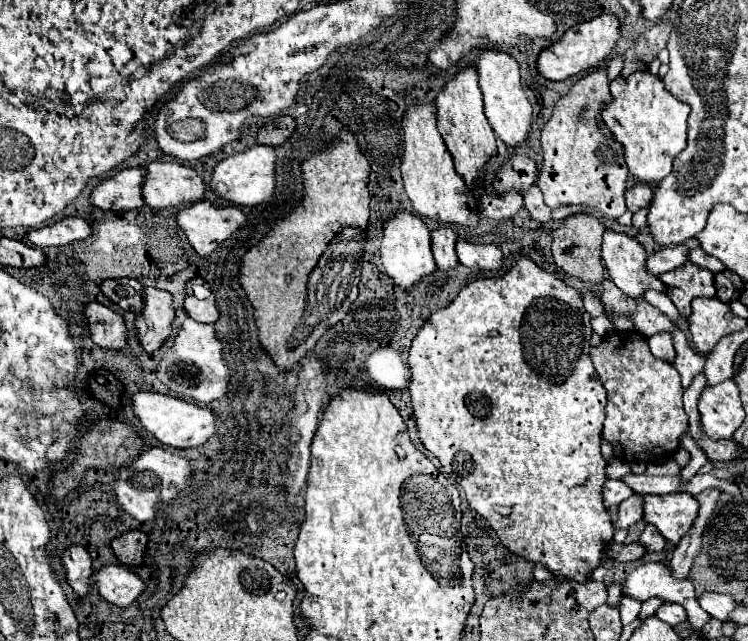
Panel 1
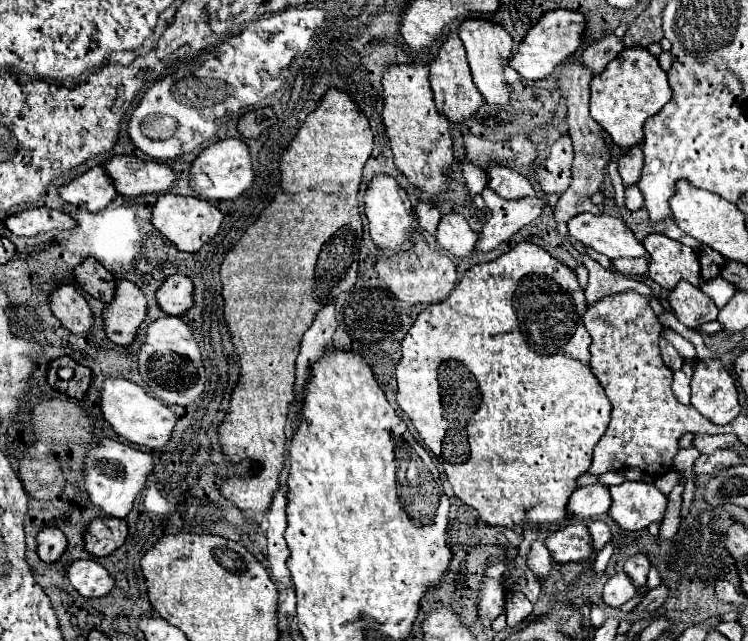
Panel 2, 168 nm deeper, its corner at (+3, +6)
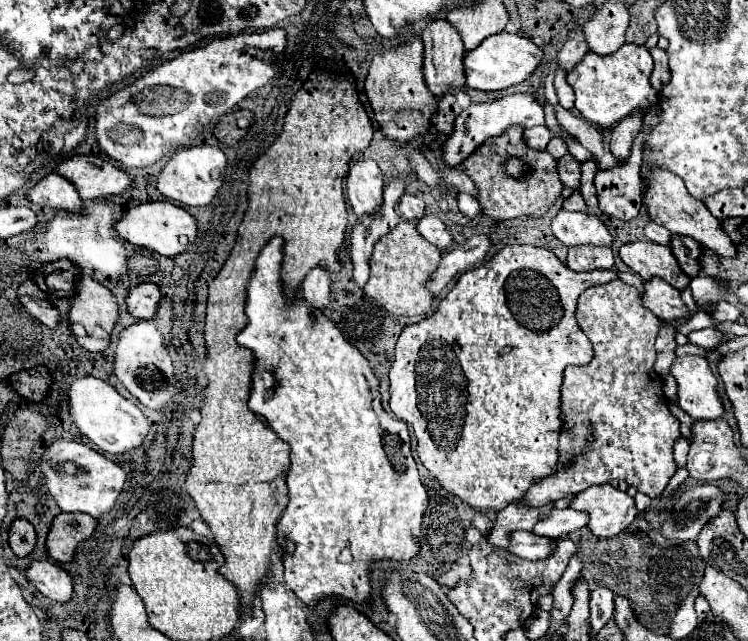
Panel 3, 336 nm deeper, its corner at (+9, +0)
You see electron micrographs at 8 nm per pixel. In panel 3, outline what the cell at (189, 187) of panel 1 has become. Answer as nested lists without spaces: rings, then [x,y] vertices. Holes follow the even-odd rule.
[[[77,155],[59,163],[57,171],[77,187],[83,201],[123,195],[135,183],[127,171],[121,171],[99,155]]]

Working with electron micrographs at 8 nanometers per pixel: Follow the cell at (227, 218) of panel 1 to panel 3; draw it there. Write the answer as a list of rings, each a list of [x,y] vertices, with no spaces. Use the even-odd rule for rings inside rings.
[[[149,201],[143,205],[137,205],[133,209],[127,211],[125,217],[121,217],[121,221],[115,225],[117,233],[139,247],[147,247],[159,255],[165,257],[175,257],[179,253],[185,251],[185,247],[189,245],[189,241],[197,239],[197,219],[187,213],[183,207],[171,203],[171,201]]]

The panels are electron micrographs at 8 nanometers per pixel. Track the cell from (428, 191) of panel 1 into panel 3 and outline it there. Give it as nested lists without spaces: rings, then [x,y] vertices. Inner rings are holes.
[[[419,37],[409,39],[399,49],[387,49],[375,55],[365,79],[365,91],[373,107],[373,117],[389,139],[409,143],[431,131],[431,117],[437,109],[437,99],[423,79],[423,43]]]

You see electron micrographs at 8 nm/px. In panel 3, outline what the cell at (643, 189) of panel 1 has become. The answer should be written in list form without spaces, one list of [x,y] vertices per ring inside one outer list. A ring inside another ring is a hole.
[[[641,111],[639,113],[633,113],[631,117],[623,119],[619,125],[613,127],[611,131],[611,143],[609,143],[609,149],[611,153],[619,159],[619,161],[627,161],[629,155],[631,155],[631,145],[633,145],[633,139],[637,137],[641,125],[643,125],[643,119],[641,119]]]

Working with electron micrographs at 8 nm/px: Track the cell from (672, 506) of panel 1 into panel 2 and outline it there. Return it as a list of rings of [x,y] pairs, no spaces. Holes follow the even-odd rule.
[[[623,481],[621,485],[611,485],[611,507],[609,507],[609,517],[625,531],[639,531],[649,527],[651,523],[661,523],[663,513],[667,507],[667,497],[655,487],[647,485],[643,481]]]

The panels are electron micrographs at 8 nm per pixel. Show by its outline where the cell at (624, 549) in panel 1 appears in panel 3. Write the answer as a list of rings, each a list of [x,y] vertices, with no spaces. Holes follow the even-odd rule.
[[[515,531],[511,533],[509,551],[521,559],[547,559],[557,549],[557,539],[543,539],[541,535],[533,535],[533,531]]]

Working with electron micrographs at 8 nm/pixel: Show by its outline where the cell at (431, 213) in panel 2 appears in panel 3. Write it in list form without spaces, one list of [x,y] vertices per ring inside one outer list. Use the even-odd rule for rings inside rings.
[[[403,195],[399,199],[399,211],[401,211],[403,219],[407,219],[411,223],[417,223],[425,215],[425,203],[419,197]]]

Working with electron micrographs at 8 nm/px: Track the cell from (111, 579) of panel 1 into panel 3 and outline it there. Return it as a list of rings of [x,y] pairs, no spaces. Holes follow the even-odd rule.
[[[35,561],[27,569],[29,583],[53,601],[67,603],[73,597],[73,575],[55,561]]]

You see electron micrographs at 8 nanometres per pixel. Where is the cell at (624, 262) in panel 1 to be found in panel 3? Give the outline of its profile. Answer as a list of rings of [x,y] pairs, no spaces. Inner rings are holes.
[[[559,211],[553,217],[553,235],[567,247],[573,245],[595,245],[595,247],[611,247],[613,235],[605,227],[605,223],[587,213],[569,213]]]

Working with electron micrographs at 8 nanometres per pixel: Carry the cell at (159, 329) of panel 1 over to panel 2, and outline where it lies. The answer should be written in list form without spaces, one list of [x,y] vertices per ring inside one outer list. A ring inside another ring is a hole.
[[[117,281],[113,299],[103,309],[103,329],[109,341],[127,347],[135,339],[137,327],[147,317],[147,301],[131,281]]]

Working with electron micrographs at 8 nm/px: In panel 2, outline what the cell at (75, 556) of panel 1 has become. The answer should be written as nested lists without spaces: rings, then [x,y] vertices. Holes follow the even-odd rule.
[[[45,527],[37,533],[37,555],[45,563],[57,561],[67,547],[65,535],[55,527]]]

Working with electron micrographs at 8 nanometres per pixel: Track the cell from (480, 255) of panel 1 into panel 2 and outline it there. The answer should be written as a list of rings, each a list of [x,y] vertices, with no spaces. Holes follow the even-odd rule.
[[[447,213],[437,225],[437,243],[441,249],[455,257],[467,257],[475,253],[477,233],[471,231],[465,217],[459,213]]]

